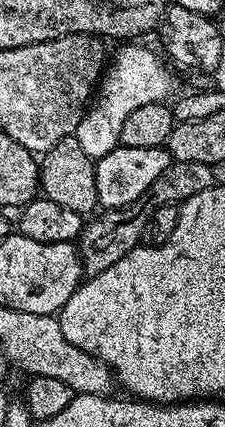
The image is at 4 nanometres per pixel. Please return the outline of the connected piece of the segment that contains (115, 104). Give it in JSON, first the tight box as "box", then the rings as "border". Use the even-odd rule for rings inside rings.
{"box":[72,41,171,161],"border":[[[130,41],[119,46],[122,48],[115,55],[113,52],[96,88],[96,94],[83,113],[80,125],[76,125],[74,130],[72,138],[92,160],[96,161],[112,153],[112,149],[119,146],[120,129],[124,129],[125,119],[136,109],[171,98],[170,75],[162,68],[163,56],[157,50],[149,51],[146,47],[137,47],[138,45],[137,42]]]}

